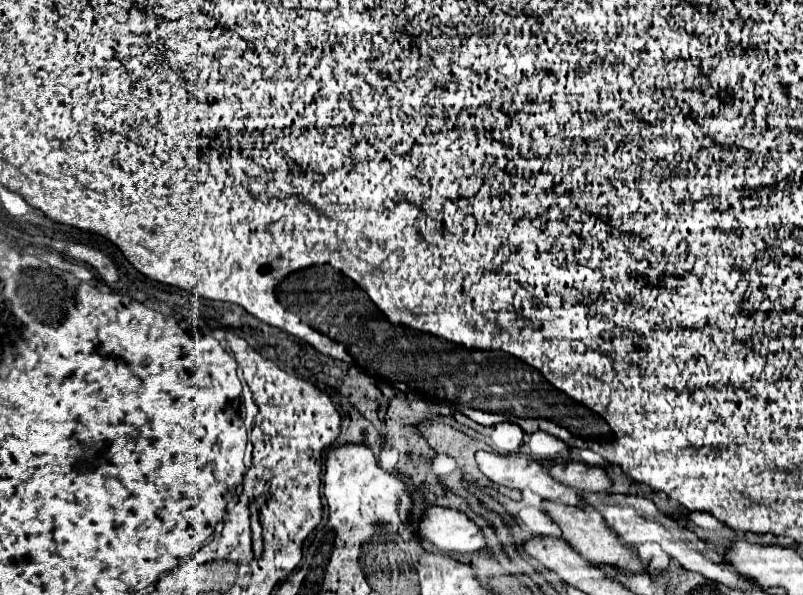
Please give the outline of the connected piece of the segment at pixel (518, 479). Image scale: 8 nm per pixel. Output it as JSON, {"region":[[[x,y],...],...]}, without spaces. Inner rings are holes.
{"region":[[[477,452],[475,454],[477,458],[477,464],[479,464],[479,470],[495,484],[501,484],[501,486],[509,486],[509,488],[529,488],[533,490],[535,494],[539,494],[541,498],[545,500],[555,500],[555,502],[563,502],[563,504],[579,504],[581,502],[581,496],[575,488],[569,488],[569,486],[563,486],[561,482],[555,482],[551,476],[549,476],[549,470],[545,466],[541,466],[539,462],[531,460],[531,458],[523,458],[523,456],[501,456],[501,454],[491,454],[491,452]]]}

